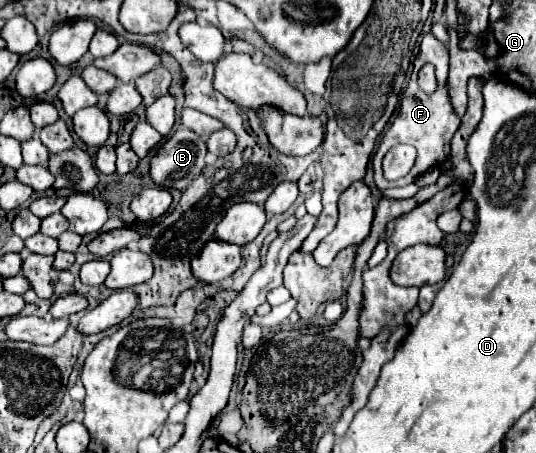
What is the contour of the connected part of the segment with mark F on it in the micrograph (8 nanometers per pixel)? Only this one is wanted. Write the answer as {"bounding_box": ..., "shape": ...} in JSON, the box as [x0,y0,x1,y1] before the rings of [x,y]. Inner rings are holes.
{"bounding_box":[374,34,460,190],"shape":[[[424,34],[422,42],[420,42],[420,52],[418,56],[414,58],[412,62],[412,74],[410,74],[410,84],[406,86],[406,90],[400,94],[400,110],[396,114],[396,118],[392,120],[390,128],[384,132],[384,138],[378,146],[378,152],[374,156],[374,182],[378,186],[378,190],[384,190],[384,178],[380,176],[382,174],[382,156],[380,154],[386,154],[392,146],[396,144],[412,144],[418,152],[416,156],[416,164],[412,166],[412,170],[398,182],[394,182],[396,186],[406,186],[406,184],[412,184],[424,170],[432,168],[432,166],[438,166],[442,164],[448,156],[450,156],[450,140],[452,136],[456,134],[458,126],[460,126],[460,116],[454,112],[452,108],[452,102],[450,102],[450,96],[448,96],[448,66],[450,66],[450,54],[448,54],[448,48],[438,42],[432,34]],[[424,62],[432,62],[436,66],[436,78],[438,78],[438,88],[436,92],[432,94],[426,94],[424,90],[420,90],[418,82],[416,82],[416,74],[420,70],[420,66]]]}

